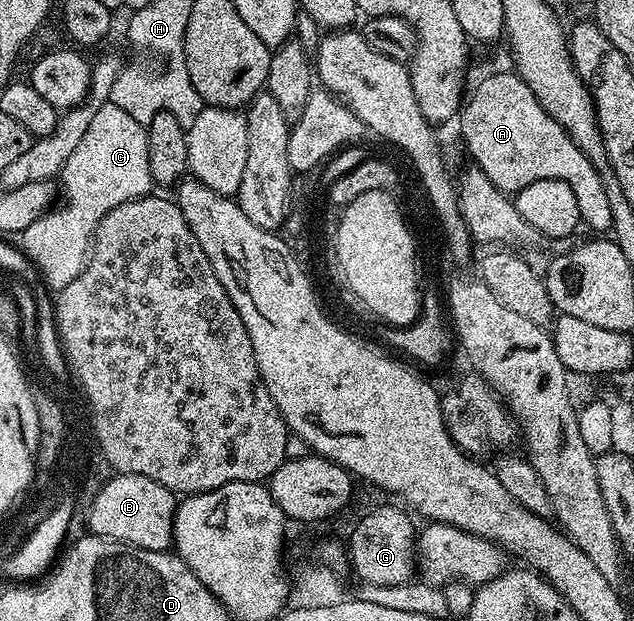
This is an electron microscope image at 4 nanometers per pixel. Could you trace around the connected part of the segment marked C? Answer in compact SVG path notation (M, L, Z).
M105 103L96 109L88 133L84 133L80 145L72 149L72 157L62 166L61 179L60 191L66 194L66 204L55 206L32 221L20 235L22 251L37 268L41 282L54 293L62 291L64 285L72 285L84 269L98 222L121 203L151 194L146 128L119 106Z

